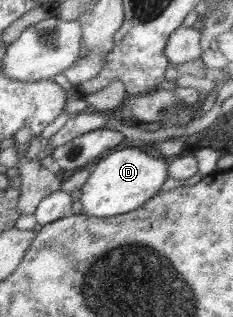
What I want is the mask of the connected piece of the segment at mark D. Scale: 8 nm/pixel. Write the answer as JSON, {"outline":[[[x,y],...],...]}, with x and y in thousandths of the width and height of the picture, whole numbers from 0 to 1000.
{"outline":[[[545,461],[468,476],[403,517],[403,533],[395,530],[395,543],[339,593],[348,666],[391,685],[438,688],[515,681],[597,656],[687,599],[721,555],[717,527],[704,498],[644,492],[605,461]]]}

